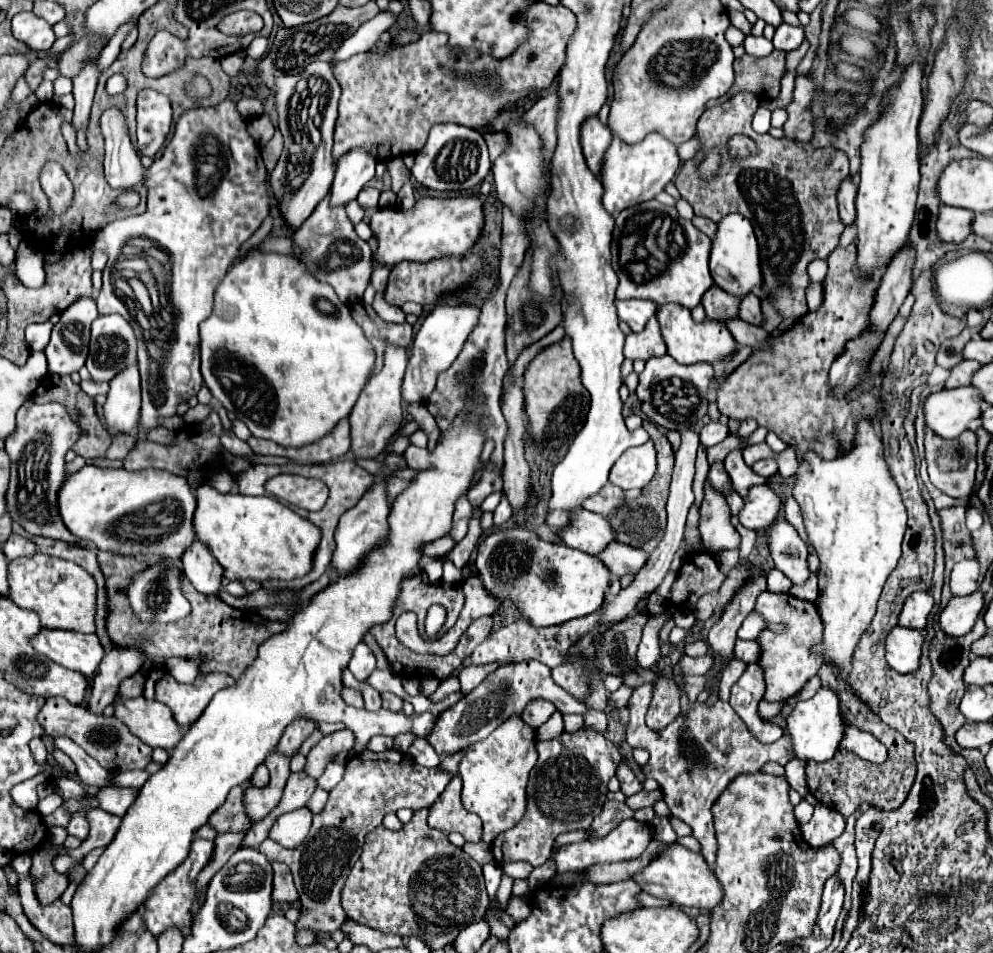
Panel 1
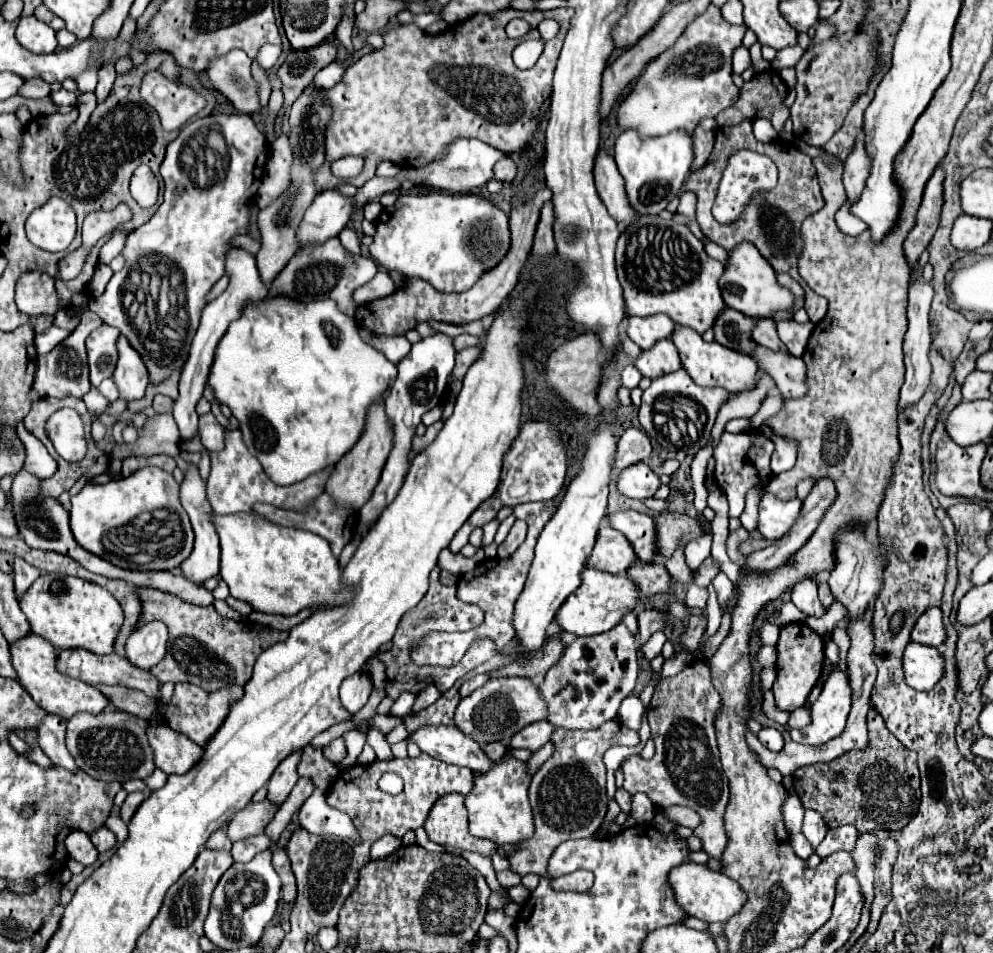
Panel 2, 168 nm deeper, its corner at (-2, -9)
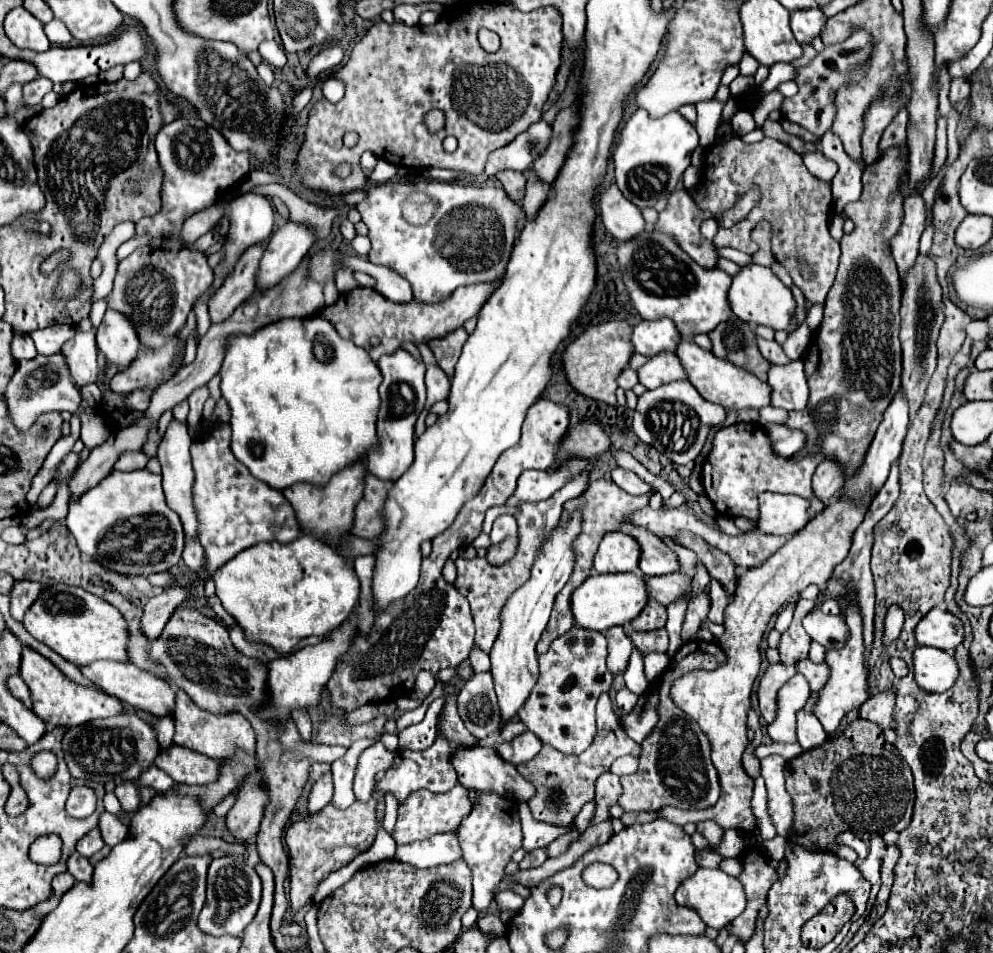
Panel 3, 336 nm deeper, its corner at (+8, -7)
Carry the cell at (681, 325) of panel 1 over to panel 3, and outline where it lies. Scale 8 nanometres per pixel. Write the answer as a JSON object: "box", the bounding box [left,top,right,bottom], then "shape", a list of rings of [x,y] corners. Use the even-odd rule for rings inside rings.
{"box":[676,340,772,410],"shape":[[[682,340],[682,346],[678,346],[676,356],[680,358],[684,370],[688,372],[690,384],[694,384],[694,388],[702,394],[704,400],[720,404],[726,410],[742,410],[742,408],[760,410],[760,408],[764,408],[764,406],[770,404],[772,388],[770,388],[768,382],[762,382],[760,378],[754,378],[752,374],[748,374],[746,370],[734,366],[732,362],[716,358],[712,352],[702,350],[694,342]]]}

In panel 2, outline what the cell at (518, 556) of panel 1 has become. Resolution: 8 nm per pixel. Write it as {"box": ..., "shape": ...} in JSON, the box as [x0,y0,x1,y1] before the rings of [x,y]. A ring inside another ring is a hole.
{"box":[554,568,638,636],"shape":[[[584,568],[580,574],[582,584],[568,596],[568,600],[560,606],[560,610],[554,616],[554,624],[562,632],[570,632],[574,636],[594,636],[600,632],[608,632],[622,620],[622,616],[636,606],[638,600],[638,588],[636,584],[626,576],[626,574],[610,574],[610,572],[600,572],[594,568]]]}

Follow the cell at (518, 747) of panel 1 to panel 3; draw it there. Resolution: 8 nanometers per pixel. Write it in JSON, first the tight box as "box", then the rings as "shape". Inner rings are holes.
{"box":[458,792,522,910],"shape":[[[478,792],[478,804],[462,820],[458,838],[462,848],[462,860],[468,864],[474,876],[474,906],[478,910],[486,910],[494,900],[494,888],[502,880],[506,864],[512,860],[512,854],[522,848],[518,806],[506,798],[498,798],[496,794]]]}

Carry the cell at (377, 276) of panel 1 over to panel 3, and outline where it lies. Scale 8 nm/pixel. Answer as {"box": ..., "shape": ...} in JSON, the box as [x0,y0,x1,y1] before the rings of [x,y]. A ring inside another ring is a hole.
{"box":[336,270,360,292],"shape":[[[338,270],[338,274],[336,274],[336,286],[338,286],[338,292],[342,292],[342,290],[354,290],[360,284],[354,280],[352,270]]]}

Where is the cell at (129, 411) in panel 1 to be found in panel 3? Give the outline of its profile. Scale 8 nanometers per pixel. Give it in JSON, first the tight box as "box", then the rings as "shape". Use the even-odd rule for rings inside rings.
{"box":[96,308,140,370],"shape":[[[112,308],[106,310],[96,330],[96,342],[106,356],[106,362],[114,362],[118,370],[130,366],[132,358],[136,358],[140,348],[140,338],[132,320]]]}

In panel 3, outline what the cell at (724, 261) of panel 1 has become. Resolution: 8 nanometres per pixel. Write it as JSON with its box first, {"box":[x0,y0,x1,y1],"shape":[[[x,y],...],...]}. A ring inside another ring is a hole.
{"box":[728,264,798,332],"shape":[[[758,264],[744,266],[740,274],[736,274],[732,280],[728,300],[732,304],[732,312],[744,322],[762,324],[762,326],[770,326],[772,330],[786,330],[786,332],[794,332],[798,328],[796,300],[790,288],[786,288],[766,266],[758,266]]]}

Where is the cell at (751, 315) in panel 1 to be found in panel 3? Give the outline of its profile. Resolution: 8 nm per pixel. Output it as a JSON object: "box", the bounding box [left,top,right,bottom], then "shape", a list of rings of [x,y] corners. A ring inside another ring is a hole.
{"box":[758,338,790,364],"shape":[[[758,338],[758,348],[760,348],[762,356],[764,356],[768,362],[772,362],[772,364],[788,364],[788,362],[790,362],[788,356],[782,352],[780,344],[774,342],[774,340],[768,342],[768,340],[764,340],[764,338]]]}

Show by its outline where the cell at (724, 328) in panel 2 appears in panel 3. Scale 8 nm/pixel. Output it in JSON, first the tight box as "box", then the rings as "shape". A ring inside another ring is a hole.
{"box":[708,318,770,380],"shape":[[[730,318],[728,322],[718,324],[718,328],[712,330],[708,336],[714,344],[712,352],[718,358],[726,358],[734,366],[744,368],[746,372],[758,376],[760,380],[766,380],[770,362],[762,358],[756,346],[756,334],[750,330],[746,322]]]}

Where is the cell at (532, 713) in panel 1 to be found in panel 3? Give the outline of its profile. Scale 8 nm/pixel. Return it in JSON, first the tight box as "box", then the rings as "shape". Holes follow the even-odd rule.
{"box":[496,732,542,764],"shape":[[[524,732],[520,736],[516,736],[512,742],[502,742],[496,746],[496,752],[502,760],[506,760],[508,764],[524,764],[524,762],[530,762],[542,748],[542,742],[530,734],[530,732]]]}

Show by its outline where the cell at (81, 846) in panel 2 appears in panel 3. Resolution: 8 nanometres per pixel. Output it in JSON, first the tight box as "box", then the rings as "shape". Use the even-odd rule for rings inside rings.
{"box":[68,852,94,884],"shape":[[[78,852],[68,858],[68,872],[70,872],[78,882],[90,884],[90,882],[92,882],[92,870],[94,870],[94,866],[88,862],[88,858],[80,856]]]}

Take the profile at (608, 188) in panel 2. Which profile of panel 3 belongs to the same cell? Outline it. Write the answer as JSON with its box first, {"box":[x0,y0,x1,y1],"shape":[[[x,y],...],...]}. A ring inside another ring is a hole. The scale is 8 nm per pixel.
{"box":[600,186,646,242],"shape":[[[608,186],[600,194],[600,216],[606,230],[620,242],[628,242],[644,232],[646,222],[640,208],[626,200],[616,186]]]}

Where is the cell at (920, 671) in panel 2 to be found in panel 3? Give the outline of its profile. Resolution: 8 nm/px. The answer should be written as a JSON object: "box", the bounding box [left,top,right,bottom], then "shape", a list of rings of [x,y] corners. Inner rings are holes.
{"box":[914,646,960,692],"shape":[[[920,646],[914,650],[916,682],[928,692],[946,692],[958,680],[960,668],[954,654]]]}

